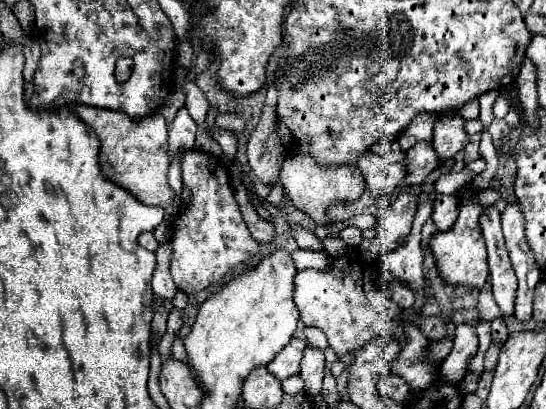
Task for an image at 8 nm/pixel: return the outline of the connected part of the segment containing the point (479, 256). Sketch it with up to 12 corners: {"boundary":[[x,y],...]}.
{"boundary":[[460,199],[452,229],[432,253],[444,281],[480,289],[488,281],[480,211]]}

